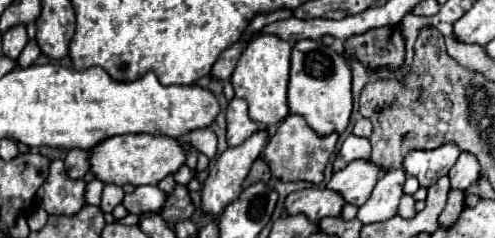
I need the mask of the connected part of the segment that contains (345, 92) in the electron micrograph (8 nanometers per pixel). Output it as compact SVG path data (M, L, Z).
M298 41L292 49L288 105L290 113L302 115L320 137L342 133L352 113L352 71L344 57L322 41Z

